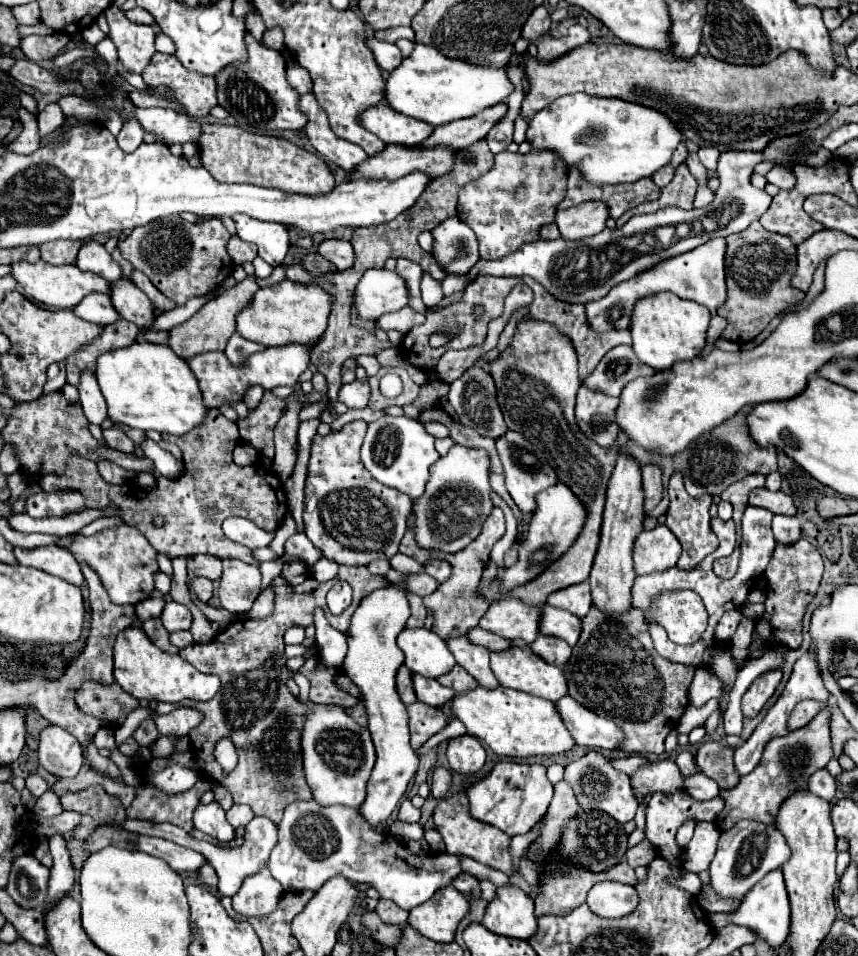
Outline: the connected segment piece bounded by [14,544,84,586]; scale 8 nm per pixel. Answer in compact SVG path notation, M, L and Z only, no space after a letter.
M38 546L32 550L14 548L14 556L18 564L24 566L36 566L40 570L46 570L48 574L54 574L70 584L80 586L84 582L84 576L80 572L80 564L74 560L74 556L60 548L60 546Z

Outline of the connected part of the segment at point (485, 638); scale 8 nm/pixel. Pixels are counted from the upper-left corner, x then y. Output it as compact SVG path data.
M472 628L468 632L468 638L472 638L472 642L478 642L480 646L488 648L488 650L508 650L512 646L510 640L506 638L500 638L488 630L482 630L482 628Z

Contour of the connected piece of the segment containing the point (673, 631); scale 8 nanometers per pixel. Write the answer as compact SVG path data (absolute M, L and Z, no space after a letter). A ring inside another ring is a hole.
M692 590L662 594L652 602L652 618L662 622L670 640L680 646L690 646L704 634L708 612L702 598Z

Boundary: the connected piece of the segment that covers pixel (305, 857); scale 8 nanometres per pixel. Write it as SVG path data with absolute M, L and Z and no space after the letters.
M314 800L292 802L292 806L284 810L284 818L278 824L278 844L270 854L268 870L284 890L296 892L306 888L318 890L328 878L344 874L358 884L372 884L380 892L380 898L392 900L404 910L420 906L462 872L458 856L446 852L414 856L406 850L406 842L372 830L356 808L326 808Z

